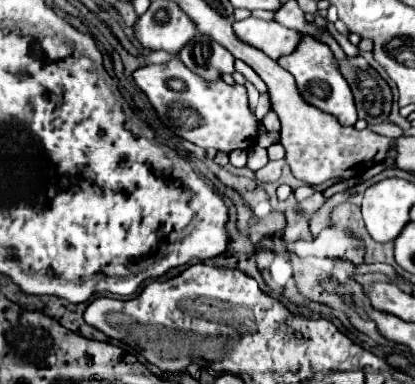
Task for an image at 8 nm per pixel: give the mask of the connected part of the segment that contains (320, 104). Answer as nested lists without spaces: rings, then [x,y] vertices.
[[[301,33],[299,49],[295,49],[295,53],[291,53],[289,57],[279,57],[277,63],[295,77],[299,95],[309,105],[333,115],[341,125],[355,125],[357,111],[355,111],[355,103],[353,103],[353,93],[351,93],[345,77],[339,73],[339,65],[335,65],[333,51],[329,49],[327,43],[319,41],[317,37],[313,37],[309,33]]]

